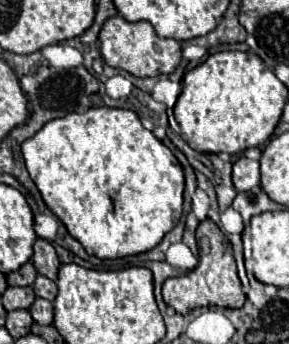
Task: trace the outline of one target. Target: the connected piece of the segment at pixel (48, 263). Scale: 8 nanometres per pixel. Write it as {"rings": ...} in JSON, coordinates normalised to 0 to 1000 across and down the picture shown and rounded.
{"rings":[[[131,692],[131,698],[118,703],[111,767],[118,767],[118,779],[131,785],[131,797],[166,802],[173,814],[194,814],[194,797],[201,797],[201,779],[208,779],[208,756],[201,756],[201,744],[194,744],[187,715],[180,715],[166,698]]]}

